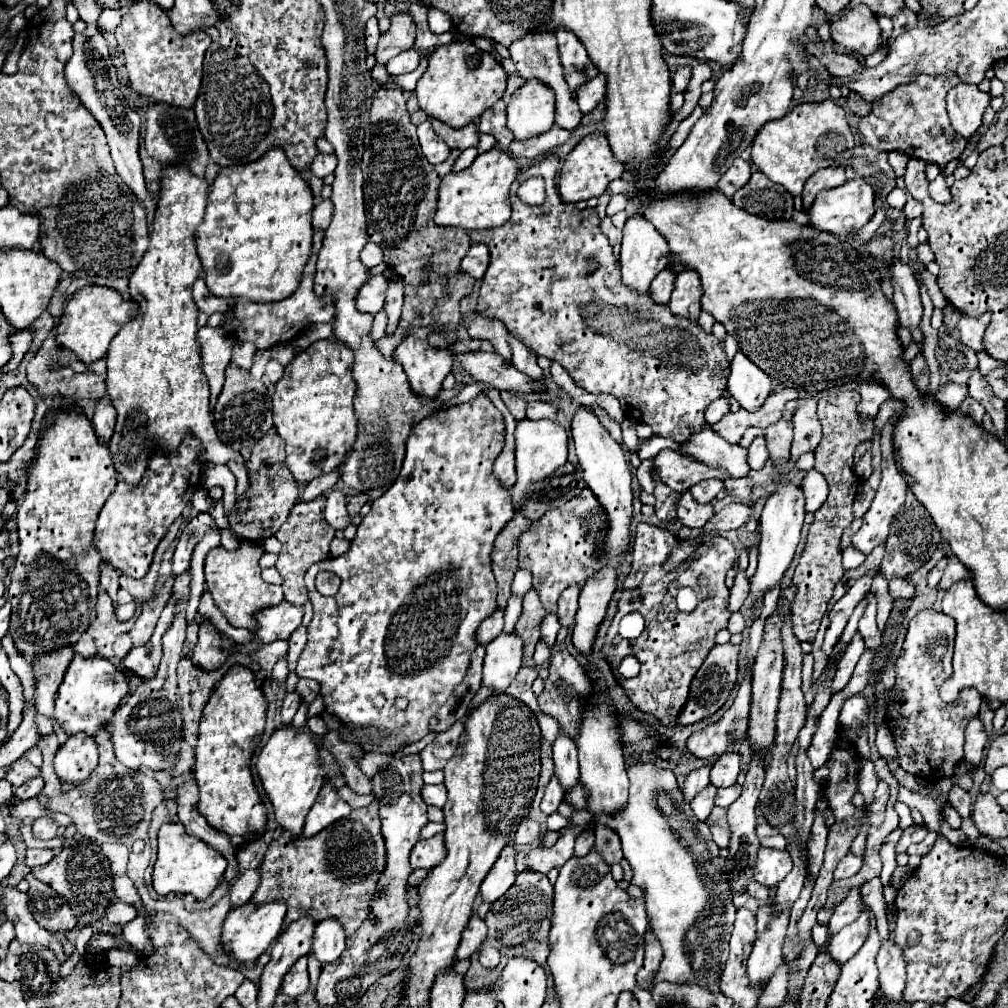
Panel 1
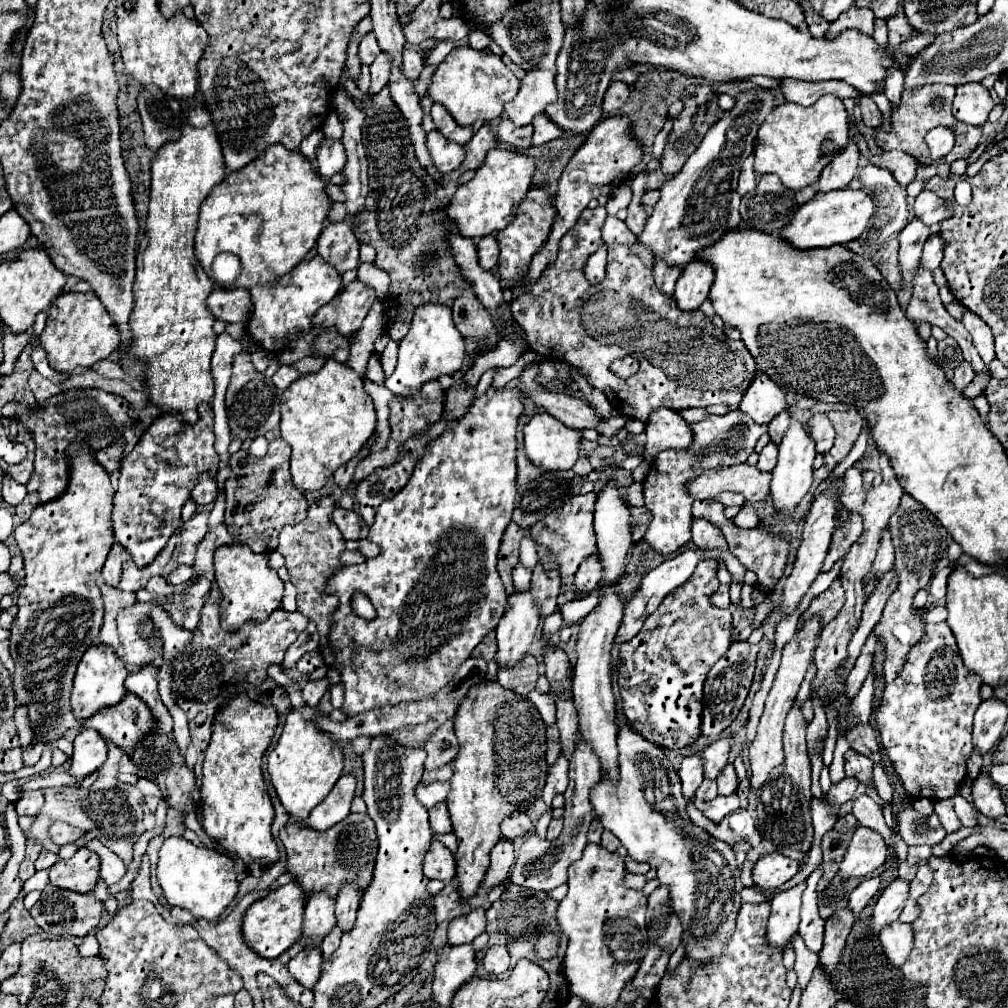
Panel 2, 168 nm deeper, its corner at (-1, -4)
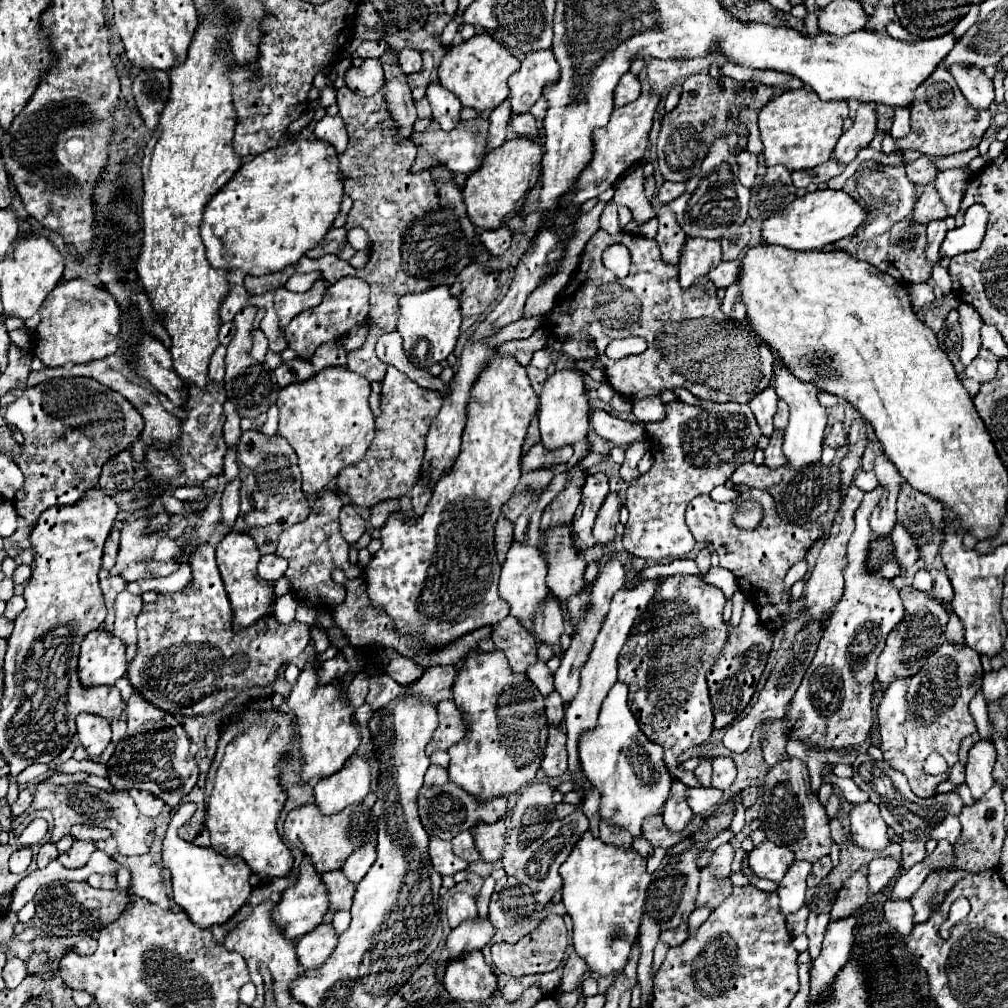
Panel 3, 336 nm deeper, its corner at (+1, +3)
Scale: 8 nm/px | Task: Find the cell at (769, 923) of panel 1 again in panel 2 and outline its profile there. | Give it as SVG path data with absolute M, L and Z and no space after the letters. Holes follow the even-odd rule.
M799 883L789 891L783 891L771 899L771 915L767 927L771 947L787 947L791 935L797 933L803 889L805 883Z

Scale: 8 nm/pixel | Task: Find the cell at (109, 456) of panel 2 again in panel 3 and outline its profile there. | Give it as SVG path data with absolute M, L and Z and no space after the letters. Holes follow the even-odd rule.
M123 450L103 464L103 470L101 470L101 476L99 476L99 486L107 492L127 490L135 484L133 470L135 468L133 468L131 452Z

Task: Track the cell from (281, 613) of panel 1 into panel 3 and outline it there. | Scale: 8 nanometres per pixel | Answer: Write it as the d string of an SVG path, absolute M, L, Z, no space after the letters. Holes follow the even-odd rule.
M205 544L191 558L193 580L181 592L159 594L153 604L145 604L137 616L137 646L139 652L129 664L127 678L135 690L139 690L151 704L173 716L195 716L223 708L247 686L267 686L275 680L277 670L299 656L309 644L309 626L297 620L289 624L277 622L273 614L257 620L255 624L233 632L232 610L217 564L215 550Z

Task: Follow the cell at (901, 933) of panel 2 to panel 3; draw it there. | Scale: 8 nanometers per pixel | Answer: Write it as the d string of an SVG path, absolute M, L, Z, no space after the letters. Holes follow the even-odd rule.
M887 900L883 906L885 920L889 926L895 928L895 932L901 938L907 938L913 928L913 908L909 902L897 902L897 900Z

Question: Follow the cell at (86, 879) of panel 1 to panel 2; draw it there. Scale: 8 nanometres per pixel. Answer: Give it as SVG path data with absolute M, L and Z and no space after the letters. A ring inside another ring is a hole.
M79 847L73 859L59 859L57 865L49 869L49 875L51 885L79 893L89 893L99 881L99 857L95 851Z

